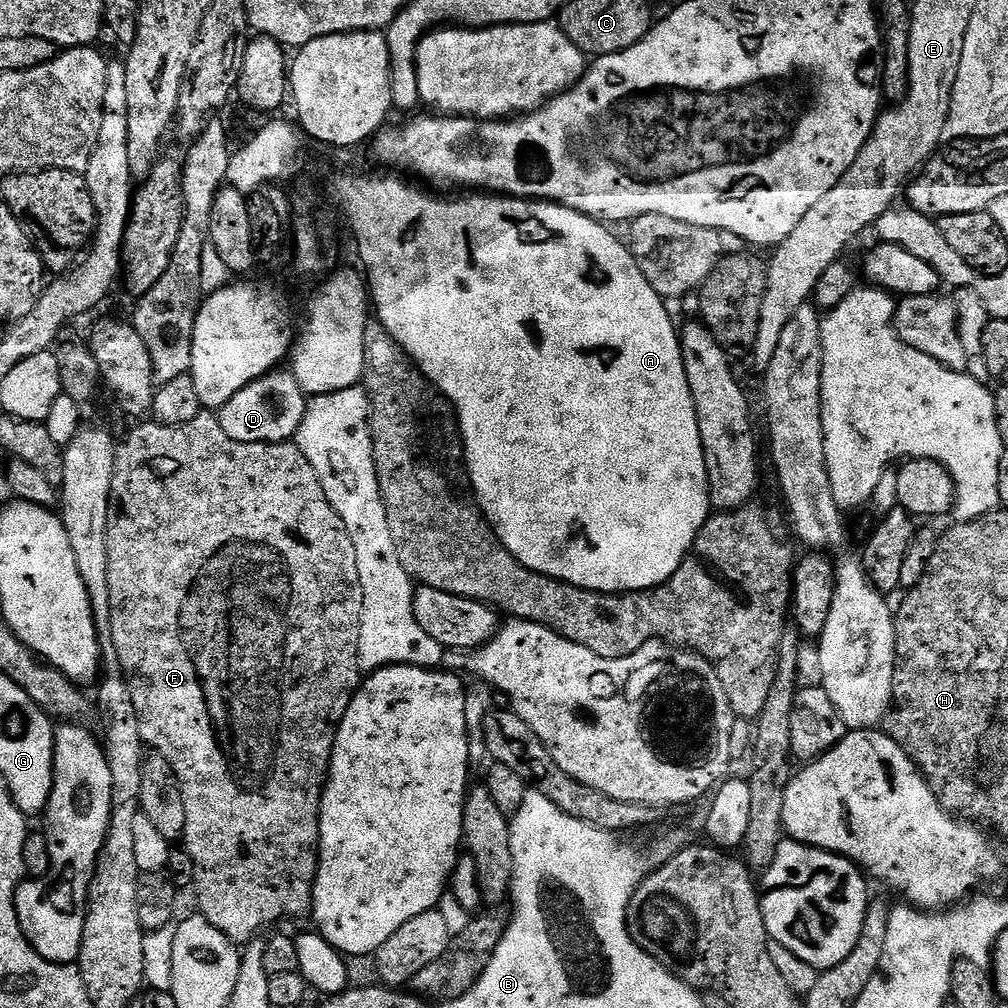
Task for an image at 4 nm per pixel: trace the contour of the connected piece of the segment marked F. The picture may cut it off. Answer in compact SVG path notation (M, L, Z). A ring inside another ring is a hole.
M201 410L194 422L186 422L182 426L157 424L155 422L140 422L136 429L123 441L119 441L116 457L114 458L114 482L112 483L112 497L108 511L108 537L106 550L110 558L110 628L114 630L114 646L118 646L118 658L122 662L124 678L130 686L130 698L134 698L134 710L138 714L140 736L149 749L163 754L166 762L174 770L180 783L182 798L186 806L186 830L182 837L182 844L188 849L190 858L194 862L196 878L194 891L200 895L199 911L214 926L220 930L233 944L247 946L261 935L263 928L279 922L283 916L300 916L309 911L312 906L312 891L316 881L316 867L320 861L320 799L324 796L324 783L328 781L328 767L332 761L332 747L336 741L336 731L340 729L342 718L356 696L362 683L362 673L358 666L358 638L362 626L364 613L364 595L362 582L358 578L358 554L354 554L354 542L342 522L342 518L330 506L326 494L322 490L322 482L318 474L314 474L314 466L302 454L302 450L294 442L283 444L259 444L258 442L234 442L226 430L222 430L219 415L208 410Z

